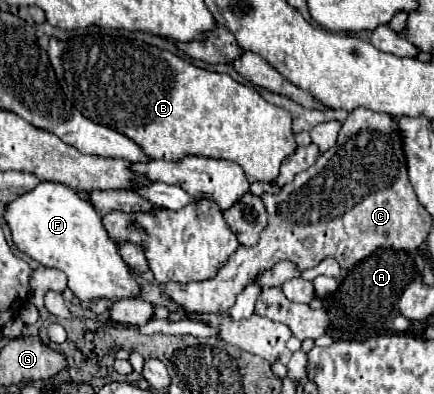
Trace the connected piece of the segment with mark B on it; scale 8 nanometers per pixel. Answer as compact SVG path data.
M77 35L71 41L49 41L49 61L65 97L87 119L107 125L133 139L151 159L181 161L187 155L235 161L247 175L249 183L273 183L281 169L281 161L297 149L291 129L293 117L287 109L267 103L255 87L241 85L229 75L211 73L191 65L189 61L147 45L125 35Z

